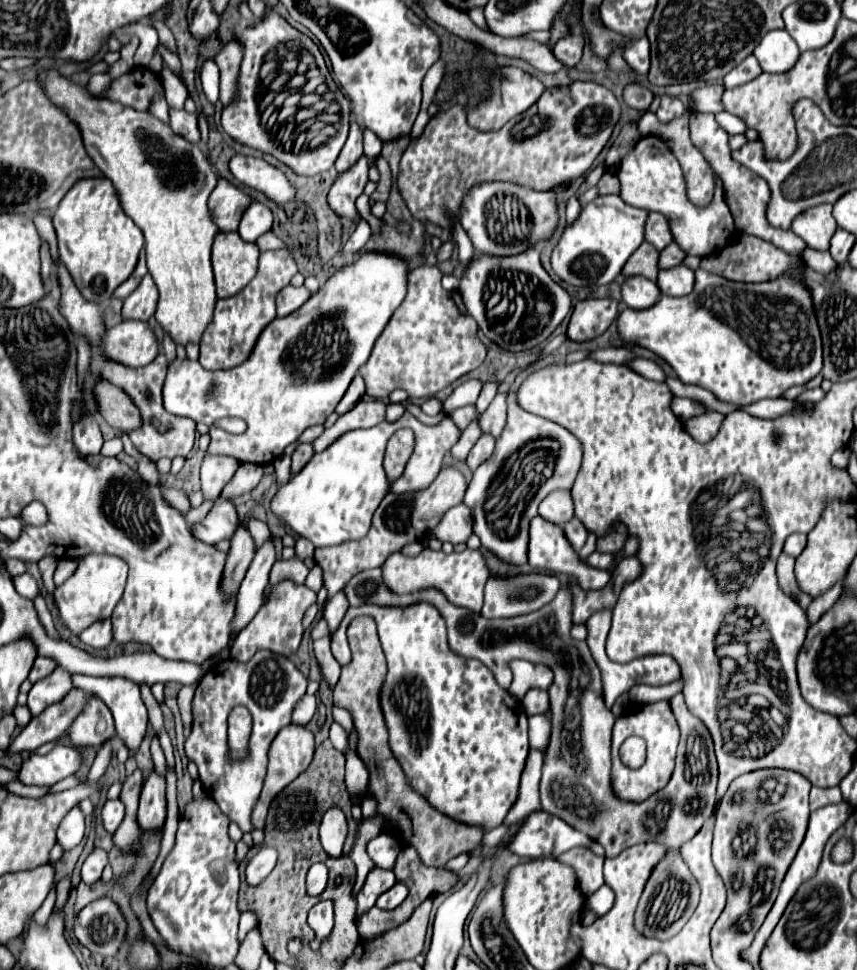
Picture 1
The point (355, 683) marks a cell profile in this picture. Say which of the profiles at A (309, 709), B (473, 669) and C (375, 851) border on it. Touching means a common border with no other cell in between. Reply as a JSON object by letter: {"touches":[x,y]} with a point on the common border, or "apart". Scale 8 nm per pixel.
{"A":"apart","B":{"touches":[386,725]},"C":{"touches":[377,836]}}

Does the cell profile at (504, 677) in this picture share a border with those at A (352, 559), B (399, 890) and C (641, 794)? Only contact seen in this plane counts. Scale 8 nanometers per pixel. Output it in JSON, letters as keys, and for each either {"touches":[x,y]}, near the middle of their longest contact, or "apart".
{"A":{"touches":[360,572]},"B":"apart","C":{"touches":[611,766]}}

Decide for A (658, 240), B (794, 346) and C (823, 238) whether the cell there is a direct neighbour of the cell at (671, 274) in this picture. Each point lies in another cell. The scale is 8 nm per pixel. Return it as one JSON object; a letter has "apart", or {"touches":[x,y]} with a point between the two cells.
{"A":"apart","B":{"touches":[685,294]},"C":"apart"}

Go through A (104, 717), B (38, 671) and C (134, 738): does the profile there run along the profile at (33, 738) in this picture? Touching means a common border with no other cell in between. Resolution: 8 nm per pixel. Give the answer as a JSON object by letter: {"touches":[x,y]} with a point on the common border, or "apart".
{"A":{"touches":[80,712]},"B":"apart","C":{"touches":[82,689]}}

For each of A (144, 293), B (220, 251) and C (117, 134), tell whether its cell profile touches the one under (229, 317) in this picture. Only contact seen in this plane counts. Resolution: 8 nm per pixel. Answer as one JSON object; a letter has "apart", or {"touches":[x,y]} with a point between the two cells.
{"A":"apart","B":{"touches":[247,284]},"C":{"touches":[210,320]}}

